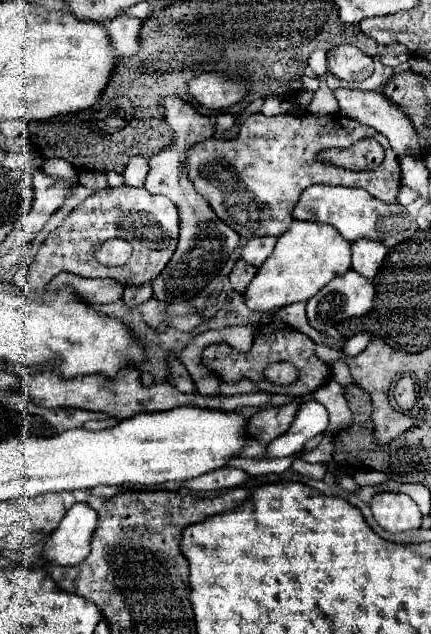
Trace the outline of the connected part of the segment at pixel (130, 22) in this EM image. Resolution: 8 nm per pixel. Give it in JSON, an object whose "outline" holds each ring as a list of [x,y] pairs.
{"outline":[[[116,16],[108,24],[110,40],[118,48],[122,58],[132,58],[140,52],[140,26],[146,18],[130,18],[130,16]]]}

